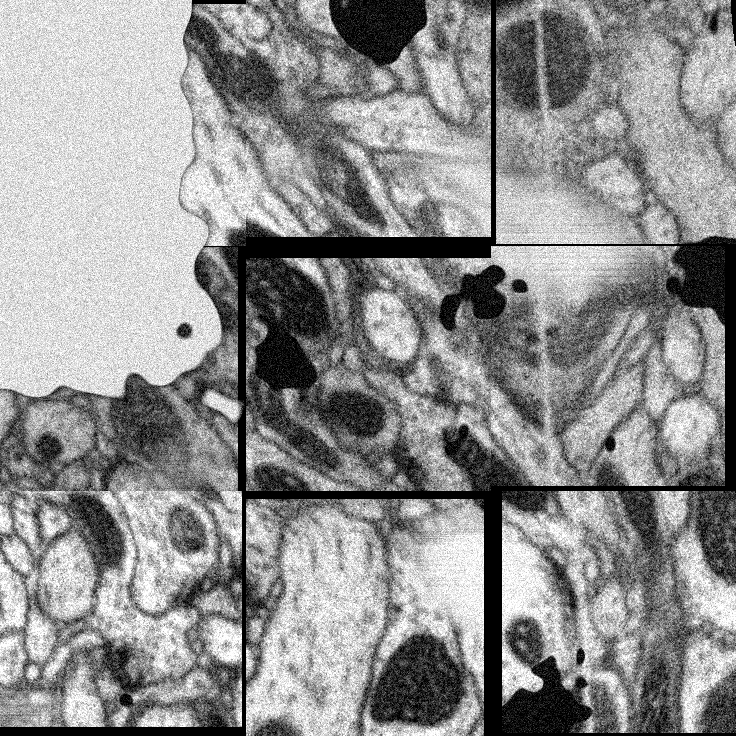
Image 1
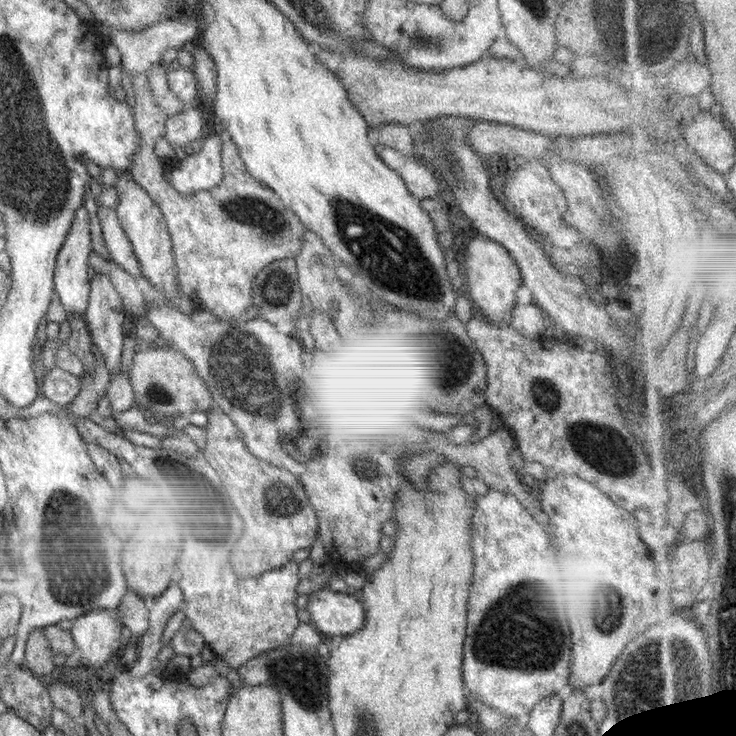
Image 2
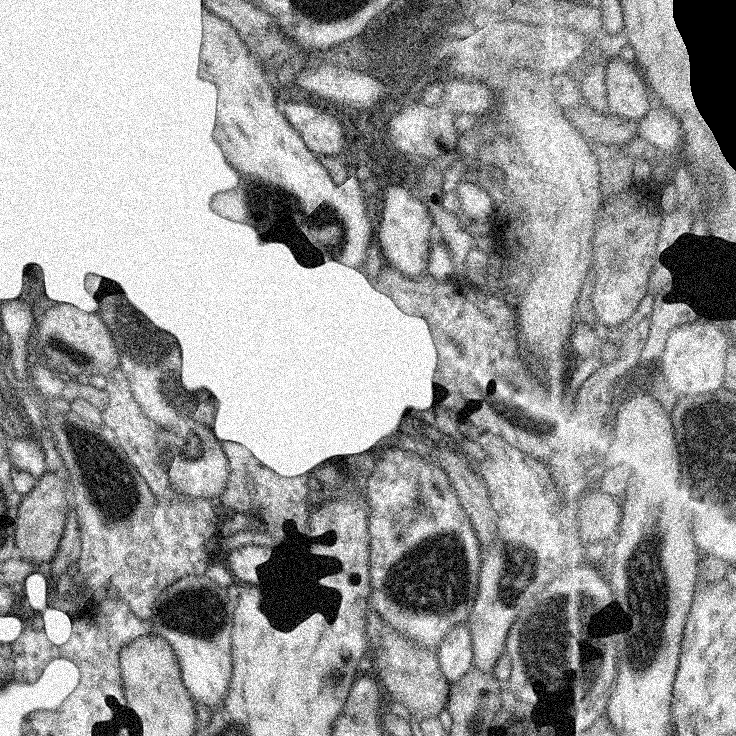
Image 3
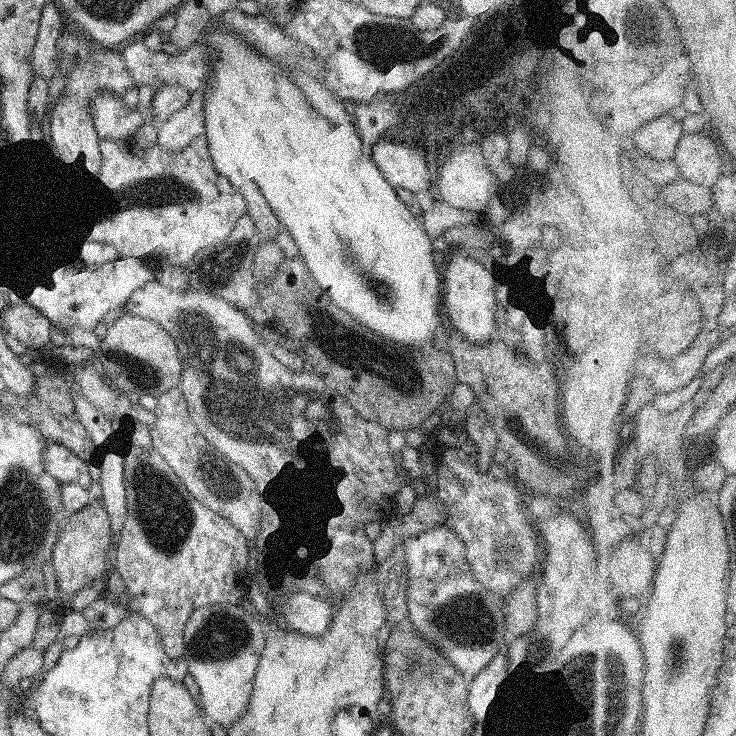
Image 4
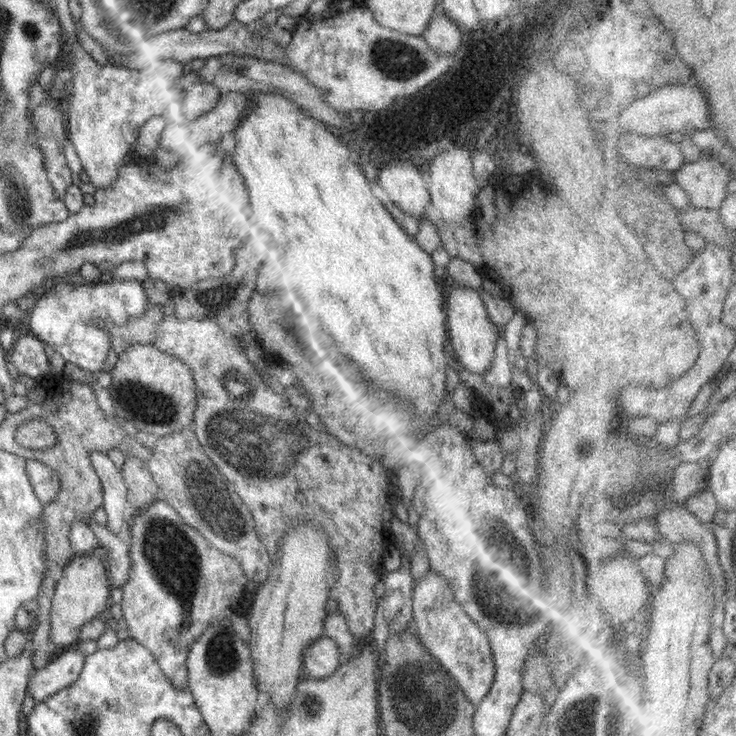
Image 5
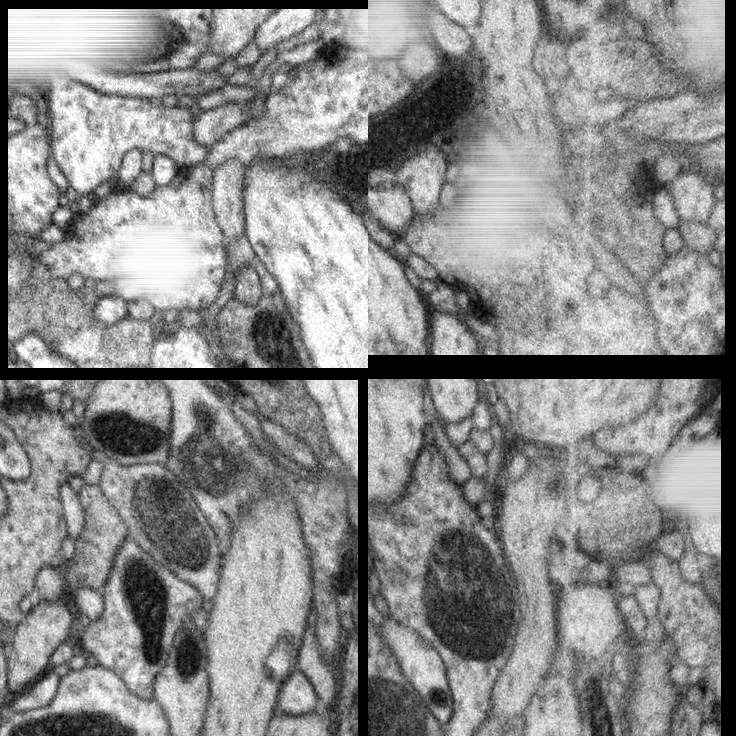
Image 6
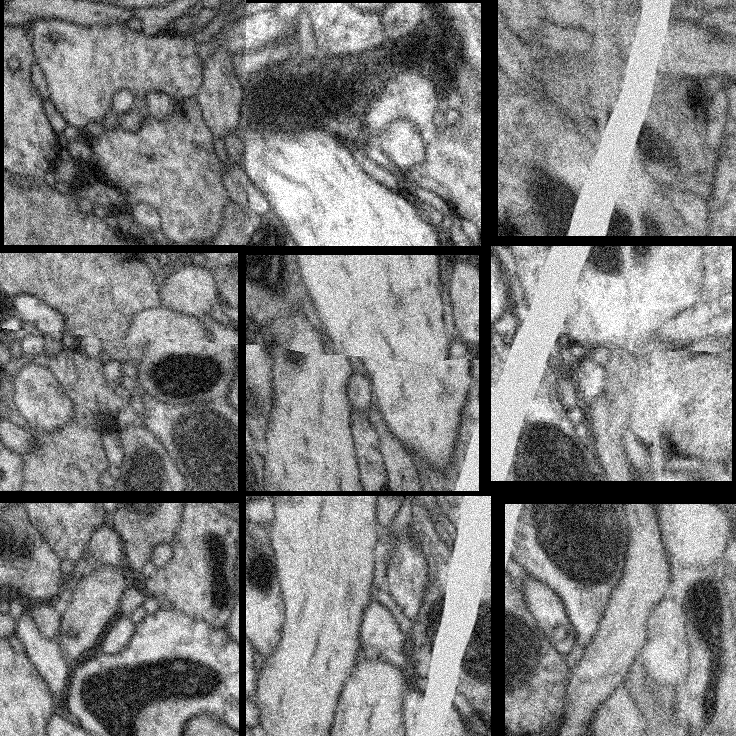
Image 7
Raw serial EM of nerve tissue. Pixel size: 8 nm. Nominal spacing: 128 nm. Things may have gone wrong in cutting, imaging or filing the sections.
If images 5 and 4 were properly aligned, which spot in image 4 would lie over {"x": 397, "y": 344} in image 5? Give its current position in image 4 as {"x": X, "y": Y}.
{"x": 403, "y": 321}

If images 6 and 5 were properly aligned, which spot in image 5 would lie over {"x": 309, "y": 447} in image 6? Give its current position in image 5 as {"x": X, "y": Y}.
{"x": 344, "y": 420}

